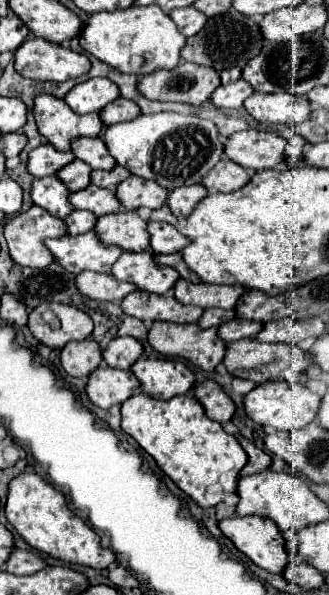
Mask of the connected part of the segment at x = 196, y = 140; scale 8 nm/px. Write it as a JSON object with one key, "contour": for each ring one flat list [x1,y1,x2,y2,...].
{"contour":[[158,112,158,114,140,114,130,122,122,122,118,126,106,128,106,146,108,152,116,158,120,166,126,166,132,174,154,180,166,190,174,190,180,186,200,184,202,178,218,164,224,154,224,142,218,134,218,128,210,120,202,120,198,116,182,116,176,112]]}

